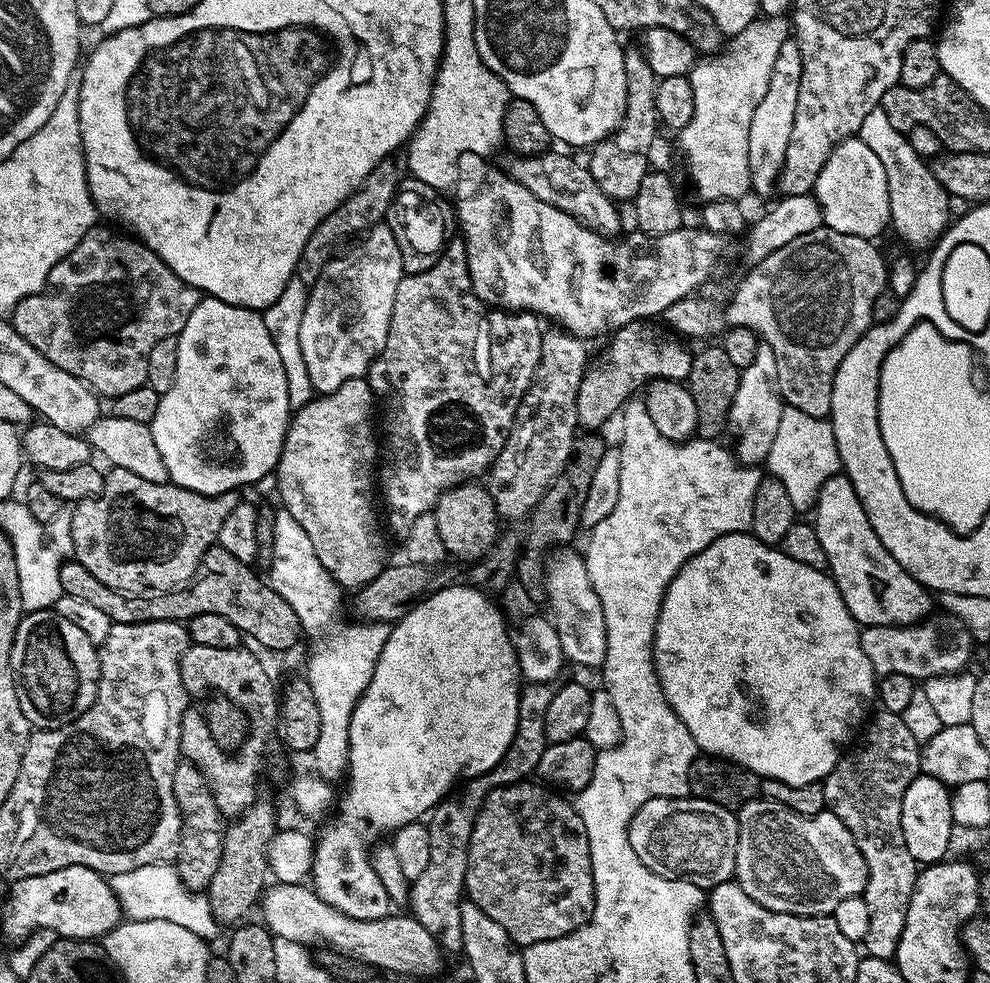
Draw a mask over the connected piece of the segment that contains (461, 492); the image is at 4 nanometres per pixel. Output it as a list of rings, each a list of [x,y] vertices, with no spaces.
[[[465,482],[447,488],[438,498],[434,515],[449,557],[457,556],[460,560],[468,560],[467,562],[479,562],[497,542],[496,498],[488,493],[483,483]]]

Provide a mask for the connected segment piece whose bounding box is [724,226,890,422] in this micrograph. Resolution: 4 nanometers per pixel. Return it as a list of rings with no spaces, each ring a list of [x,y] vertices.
[[[823,226],[810,230],[810,234],[802,234],[802,238],[786,242],[786,246],[778,246],[769,257],[751,265],[724,312],[728,328],[746,326],[774,350],[780,399],[787,407],[802,410],[802,414],[810,414],[817,422],[831,417],[838,366],[842,366],[842,358],[846,358],[848,351],[859,344],[872,327],[874,298],[888,287],[890,268],[887,263],[884,265],[884,256],[874,245],[872,240],[854,234],[838,234],[838,230]]]

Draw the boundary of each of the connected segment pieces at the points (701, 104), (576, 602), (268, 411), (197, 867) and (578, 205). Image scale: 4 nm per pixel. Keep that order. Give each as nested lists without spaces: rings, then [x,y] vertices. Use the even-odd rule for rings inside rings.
[[[787,15],[757,18],[731,37],[723,51],[697,59],[688,72],[694,92],[694,118],[679,129],[678,136],[688,176],[701,201],[739,201],[740,196],[749,195],[752,187],[748,166],[750,122],[754,110],[758,110],[758,102],[762,102],[766,94],[766,86],[770,86],[774,58],[778,58],[778,50],[782,50],[782,42],[789,36]]]
[[[561,546],[547,557],[546,604],[552,607],[550,619],[558,630],[558,642],[562,642],[565,661],[569,665],[599,669],[606,658],[606,618],[602,614],[602,602],[598,602],[598,594],[594,594],[590,574],[586,574],[583,555],[574,549]]]
[[[204,296],[194,306],[190,318],[186,318],[186,326],[182,326],[178,342],[178,374],[174,374],[174,386],[162,393],[158,402],[157,413],[150,423],[154,434],[154,443],[158,446],[158,454],[162,454],[162,462],[166,462],[168,479],[180,488],[194,490],[203,496],[217,496],[223,492],[244,490],[244,487],[254,486],[266,474],[274,471],[280,460],[280,451],[288,433],[290,419],[290,394],[286,390],[286,370],[282,370],[282,358],[278,354],[278,346],[274,346],[274,338],[270,338],[270,330],[266,330],[263,315],[257,309],[243,308],[222,302],[213,296]]]
[[[187,762],[176,765],[174,798],[180,807],[180,815],[184,817],[180,831],[180,845],[174,863],[184,885],[191,892],[203,893],[218,871],[218,862],[222,862],[222,842],[226,824],[212,793],[211,784],[208,783],[203,772],[194,765]]]
[[[549,150],[539,152],[536,156],[508,154],[502,168],[512,179],[526,186],[526,190],[530,190],[534,198],[542,202],[550,202],[550,206],[570,214],[596,235],[609,238],[621,235],[620,212],[616,209],[619,207],[600,189],[598,182],[594,182],[594,178],[581,161],[579,164],[578,161],[571,160],[570,157],[563,156],[560,152]]]

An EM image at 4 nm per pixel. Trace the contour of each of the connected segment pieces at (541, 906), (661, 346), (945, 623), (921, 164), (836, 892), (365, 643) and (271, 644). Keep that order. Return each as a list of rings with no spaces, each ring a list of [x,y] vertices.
[[[521,782],[495,788],[484,799],[484,805],[476,815],[474,834],[470,834],[464,879],[467,899],[477,904],[484,913],[490,914],[490,918],[494,918],[494,922],[506,930],[512,943],[517,946],[568,936],[581,928],[594,910],[594,874],[586,826],[582,826],[582,818],[575,807],[560,796],[564,797],[540,782]]]
[[[649,319],[626,323],[615,331],[602,366],[591,365],[579,387],[580,421],[589,431],[597,431],[623,409],[646,383],[653,379],[687,381],[693,365],[693,351],[671,329]]]
[[[933,615],[919,624],[867,625],[860,633],[860,641],[877,677],[906,674],[911,680],[923,682],[931,676],[954,676],[965,671],[972,656],[973,634],[956,616],[939,615]]]
[[[880,107],[870,110],[870,114],[862,118],[858,139],[866,142],[866,146],[870,146],[874,154],[878,154],[882,170],[886,170],[886,186],[890,190],[891,231],[896,231],[912,247],[927,249],[943,236],[950,223],[948,191],[940,185],[938,178],[934,178],[925,157],[920,156],[910,146],[907,135],[894,130]]]
[[[757,798],[738,809],[738,821],[740,829],[734,880],[742,890],[746,890],[746,894],[750,894],[750,898],[754,898],[754,902],[766,906],[766,910],[795,916],[826,916],[832,913],[838,902],[863,893],[868,881],[866,858],[862,858],[862,852],[858,850],[850,830],[846,830],[842,818],[832,812],[825,810],[807,816],[782,806],[782,802]]]
[[[355,622],[344,624],[336,628],[324,644],[316,648],[316,653],[308,660],[306,678],[310,682],[310,690],[314,690],[314,702],[318,702],[318,714],[322,718],[322,731],[318,733],[318,742],[312,748],[310,759],[316,763],[315,775],[329,781],[343,781],[350,768],[350,718],[354,706],[358,706],[358,698],[370,686],[370,678],[374,678],[374,666],[378,666],[378,654],[382,654],[382,646],[386,646],[390,628],[387,624],[374,624],[371,622]]]
[[[213,546],[206,550],[206,554],[200,560],[200,565],[196,568],[196,573],[192,575],[183,588],[173,588],[170,592],[161,592],[159,594],[129,594],[127,592],[117,592],[116,589],[106,586],[106,582],[98,582],[86,566],[73,563],[72,567],[72,588],[70,594],[74,598],[82,598],[82,602],[93,605],[96,609],[102,610],[106,618],[110,618],[113,624],[137,624],[138,622],[166,622],[167,620],[179,620],[187,622],[192,620],[198,614],[222,614],[245,636],[253,636],[264,648],[269,648],[272,652],[284,652],[287,648],[292,648],[302,637],[300,619],[298,614],[294,614],[290,602],[282,598],[272,589],[272,585],[260,580],[255,576],[253,565],[238,562],[234,554],[230,554],[226,549],[219,546]]]

